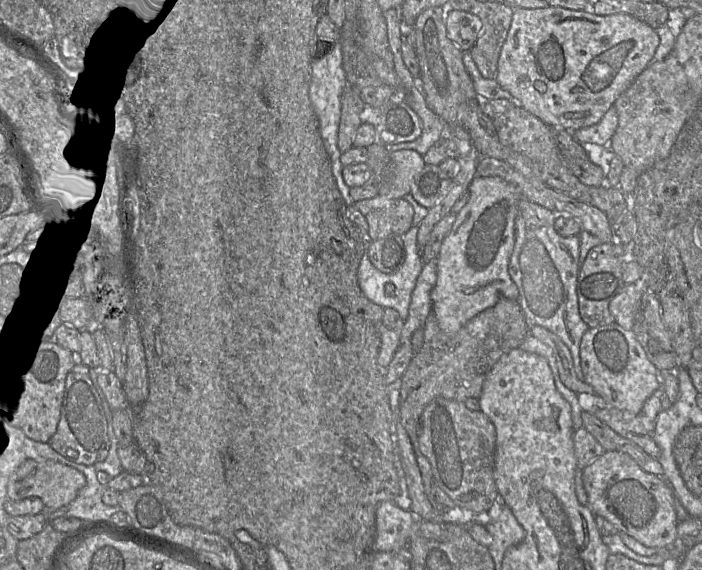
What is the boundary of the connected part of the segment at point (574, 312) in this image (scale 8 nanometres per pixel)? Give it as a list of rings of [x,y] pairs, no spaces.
[[[519,200],[515,220],[515,244],[508,271],[518,288],[518,302],[527,327],[542,326],[559,337],[571,353],[577,378],[584,381],[580,362],[580,342],[590,327],[582,320],[578,308],[576,288],[580,241],[576,235],[562,237],[555,231],[556,216],[555,212],[530,200]]]

